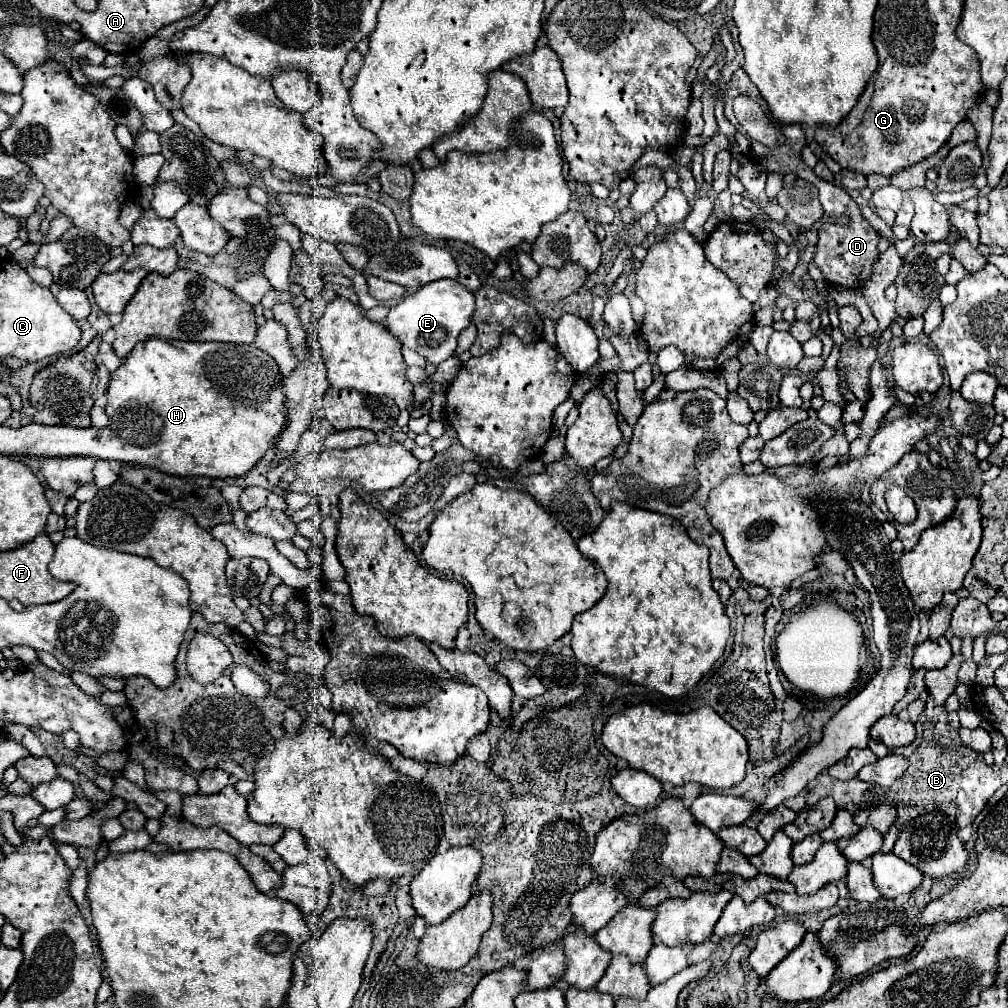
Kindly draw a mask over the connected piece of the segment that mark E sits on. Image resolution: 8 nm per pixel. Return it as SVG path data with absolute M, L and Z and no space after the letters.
M438 279L398 301L384 319L384 327L404 347L420 353L422 357L428 359L428 363L440 365L454 353L458 335L462 329L468 327L472 313L474 313L474 295L458 281Z

